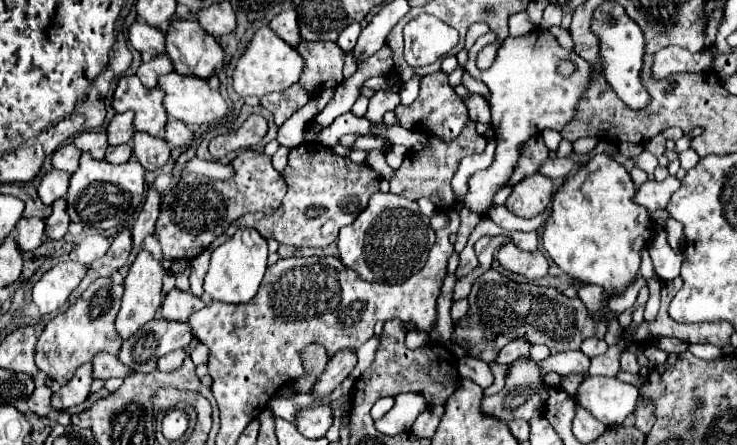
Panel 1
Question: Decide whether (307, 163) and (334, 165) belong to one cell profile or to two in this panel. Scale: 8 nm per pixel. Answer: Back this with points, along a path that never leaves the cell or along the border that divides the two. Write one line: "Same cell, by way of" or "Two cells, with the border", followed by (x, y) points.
Same cell, by way of (327, 158)

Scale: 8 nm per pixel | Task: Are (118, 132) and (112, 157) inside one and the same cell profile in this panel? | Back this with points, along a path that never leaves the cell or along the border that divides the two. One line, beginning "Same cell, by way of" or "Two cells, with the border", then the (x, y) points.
Two cells, with the border (110, 146), (132, 144)

